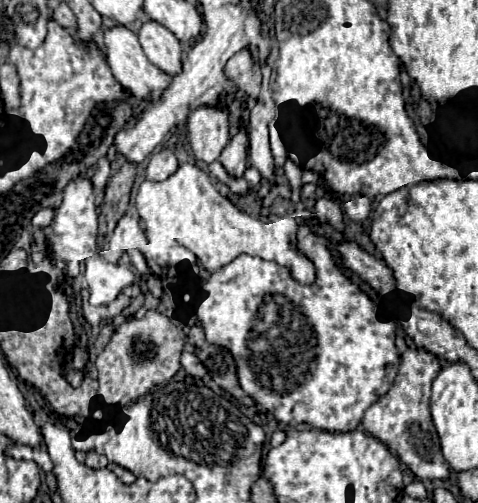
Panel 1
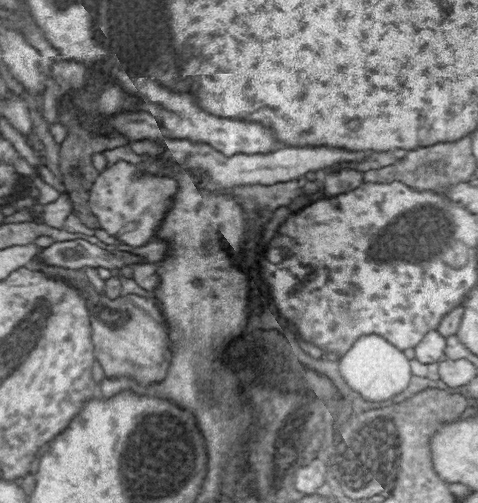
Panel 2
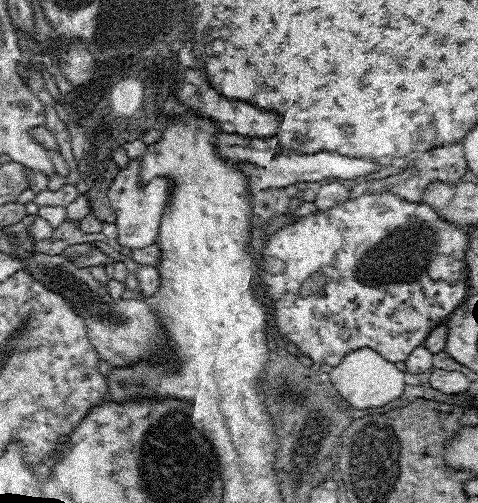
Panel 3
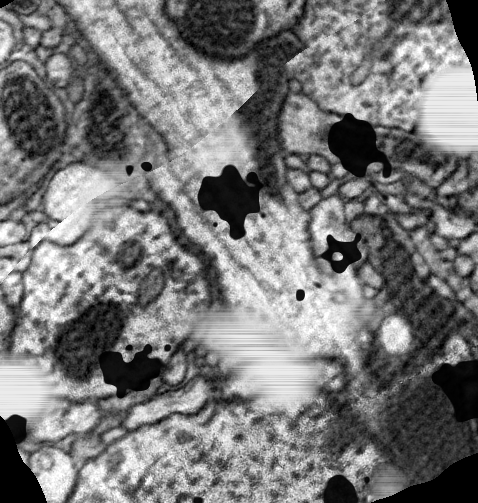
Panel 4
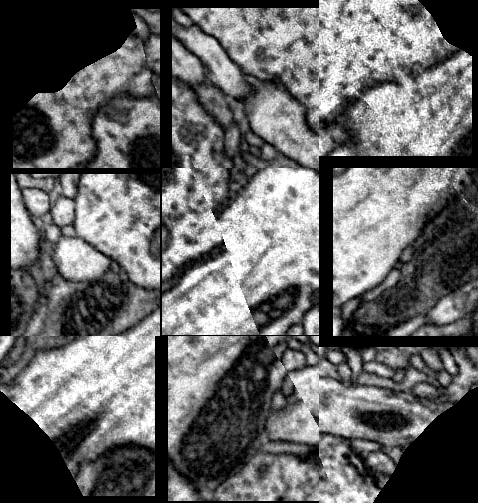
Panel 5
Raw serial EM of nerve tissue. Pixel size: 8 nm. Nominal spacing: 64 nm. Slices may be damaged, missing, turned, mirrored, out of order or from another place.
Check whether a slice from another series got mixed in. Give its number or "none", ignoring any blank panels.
1

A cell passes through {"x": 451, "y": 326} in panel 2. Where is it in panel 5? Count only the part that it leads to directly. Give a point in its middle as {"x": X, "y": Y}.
{"x": 69, "y": 180}

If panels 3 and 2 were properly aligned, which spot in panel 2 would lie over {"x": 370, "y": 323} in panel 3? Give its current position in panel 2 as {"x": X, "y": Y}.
{"x": 378, "y": 307}

